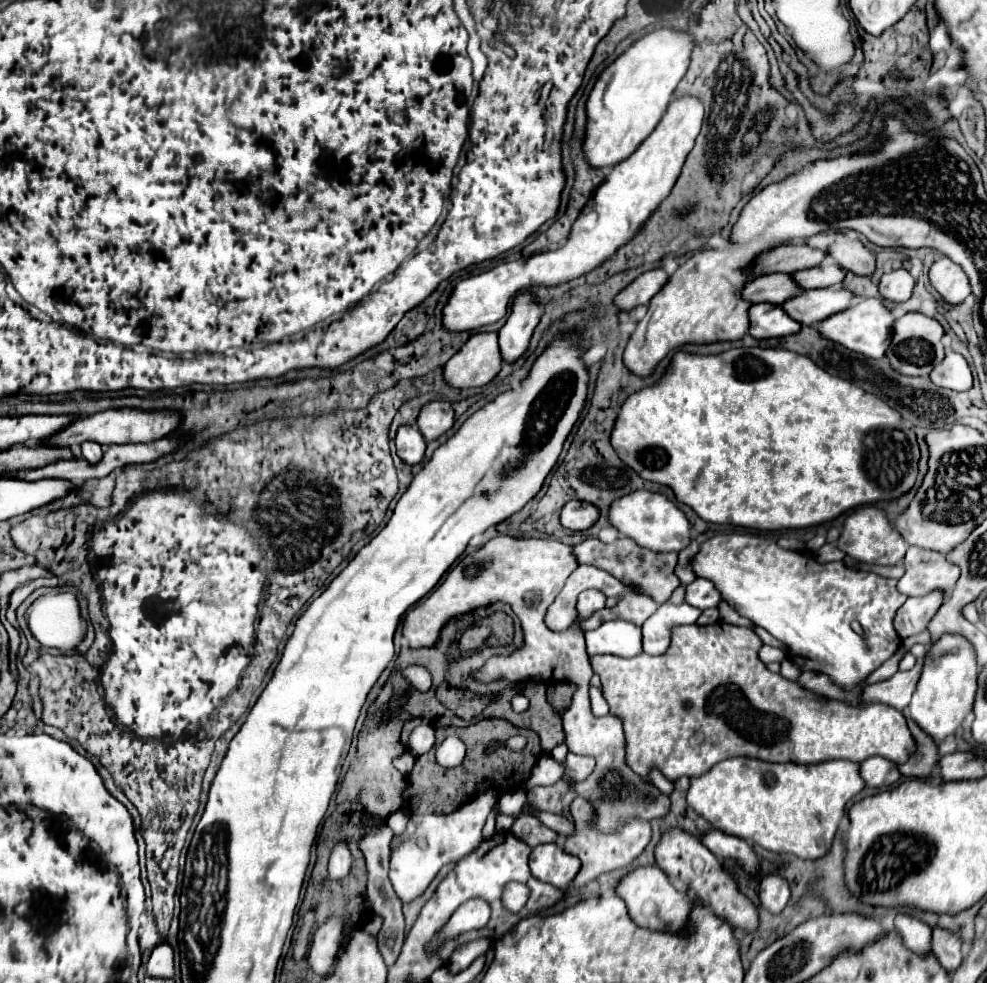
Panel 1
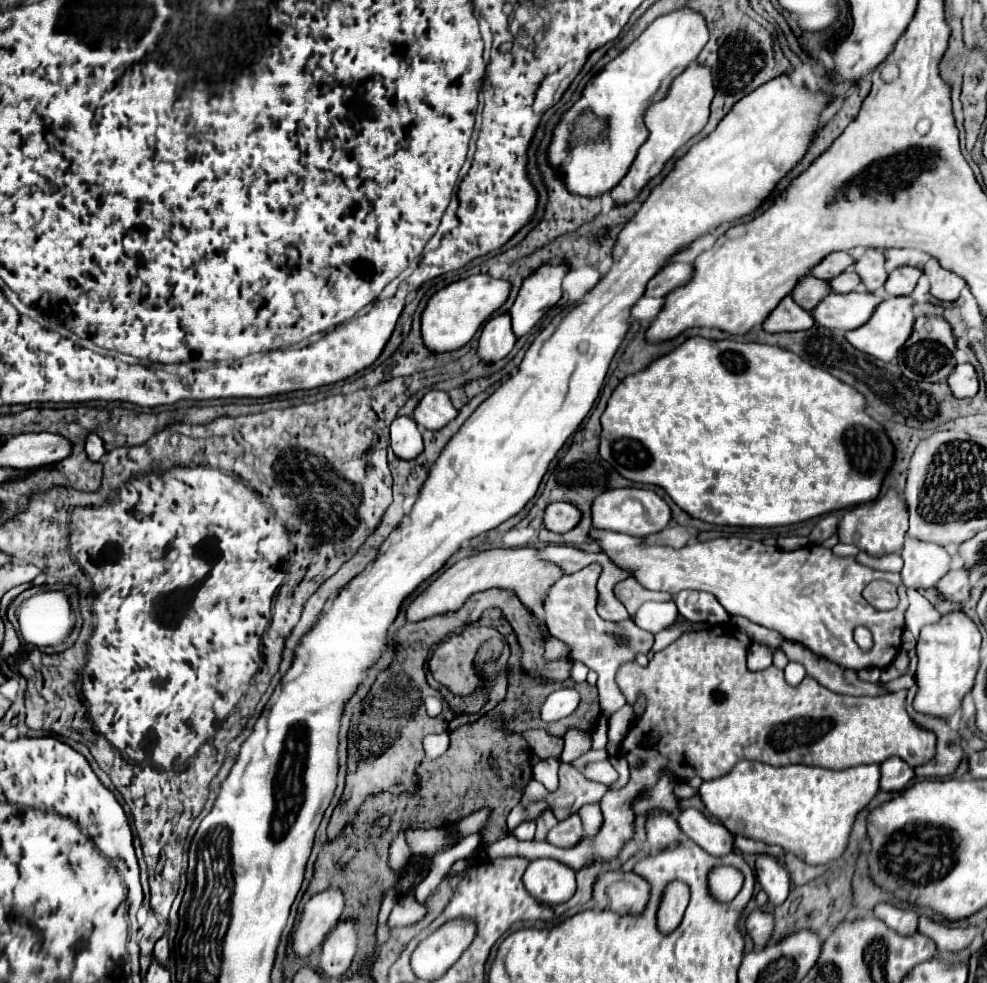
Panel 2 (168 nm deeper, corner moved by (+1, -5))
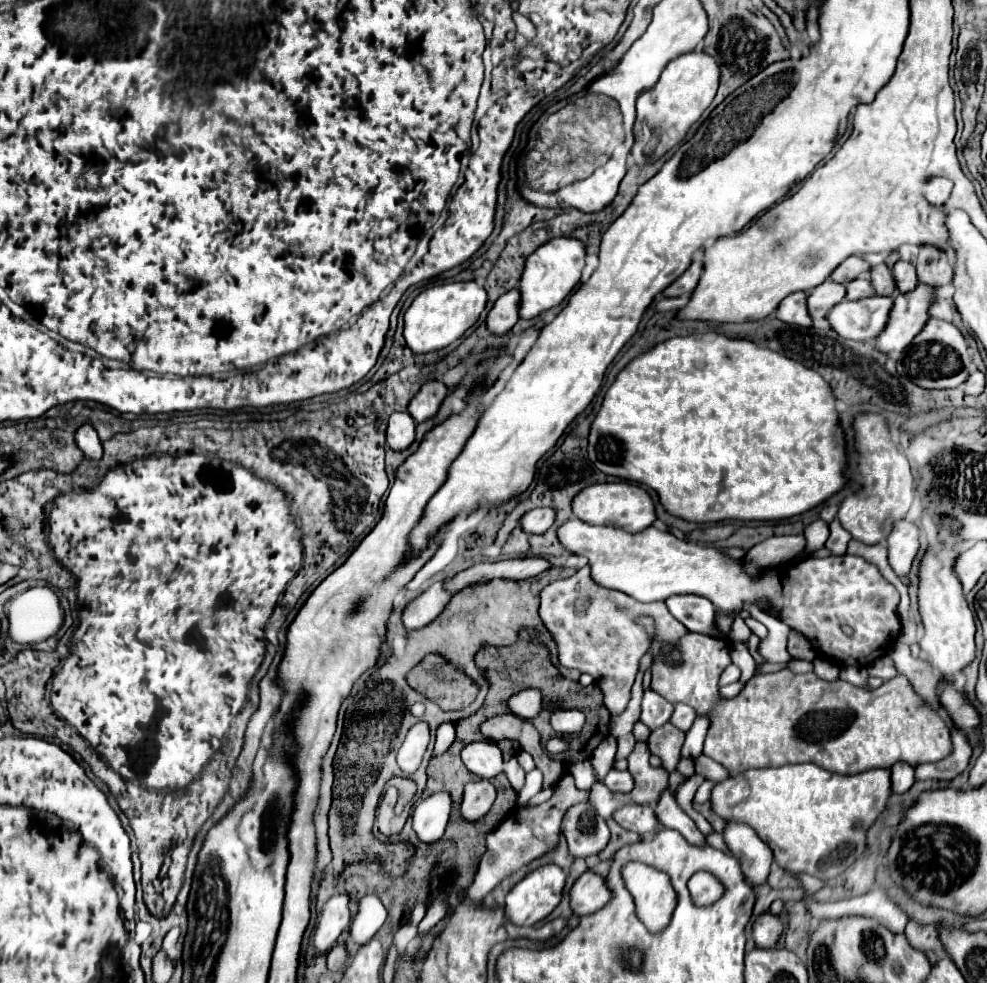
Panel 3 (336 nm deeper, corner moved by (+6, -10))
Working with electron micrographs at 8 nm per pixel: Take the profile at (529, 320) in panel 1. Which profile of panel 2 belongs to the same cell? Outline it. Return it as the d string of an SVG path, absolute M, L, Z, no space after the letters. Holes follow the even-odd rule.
M545 264L523 282L523 286L509 310L509 316L513 322L513 332L517 338L527 334L547 314L547 310L559 302L561 280L565 274L567 274L565 264L563 266Z

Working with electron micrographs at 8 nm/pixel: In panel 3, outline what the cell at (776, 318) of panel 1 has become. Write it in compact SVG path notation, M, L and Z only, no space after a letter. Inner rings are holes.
M798 291L794 295L788 295L778 311L776 311L776 317L784 323L790 323L790 325L800 325L800 327L812 327L812 319L808 315L808 307L806 307L806 297L808 293L806 291Z

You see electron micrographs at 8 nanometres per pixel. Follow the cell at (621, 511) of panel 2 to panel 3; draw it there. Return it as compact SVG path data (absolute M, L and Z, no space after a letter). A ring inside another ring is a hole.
M626 481L596 483L596 485L584 487L578 495L574 495L572 513L590 525L612 525L628 533L638 533L646 529L648 525L652 525L652 521L656 519L650 495L642 487L634 483L626 483Z

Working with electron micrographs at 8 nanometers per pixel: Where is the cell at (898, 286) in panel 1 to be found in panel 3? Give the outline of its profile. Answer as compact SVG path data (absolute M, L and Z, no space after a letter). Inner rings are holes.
M898 261L892 271L894 271L894 279L896 279L896 285L898 285L898 291L900 291L900 293L912 291L912 289L918 285L916 269L914 269L912 263L908 263L908 261Z

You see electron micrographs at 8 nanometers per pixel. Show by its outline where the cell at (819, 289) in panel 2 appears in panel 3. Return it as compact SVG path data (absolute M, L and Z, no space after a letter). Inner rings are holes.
M824 281L808 295L808 311L812 319L826 319L830 309L844 301L846 287L834 281Z

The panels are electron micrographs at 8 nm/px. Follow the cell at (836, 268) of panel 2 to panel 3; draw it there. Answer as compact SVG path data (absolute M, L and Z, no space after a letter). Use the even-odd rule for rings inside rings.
M848 257L834 273L832 273L832 279L836 281L836 283L842 283L842 285L846 285L846 283L850 283L850 281L854 281L854 279L858 279L860 275L864 275L864 273L868 273L870 271L870 265L862 259L862 257Z

